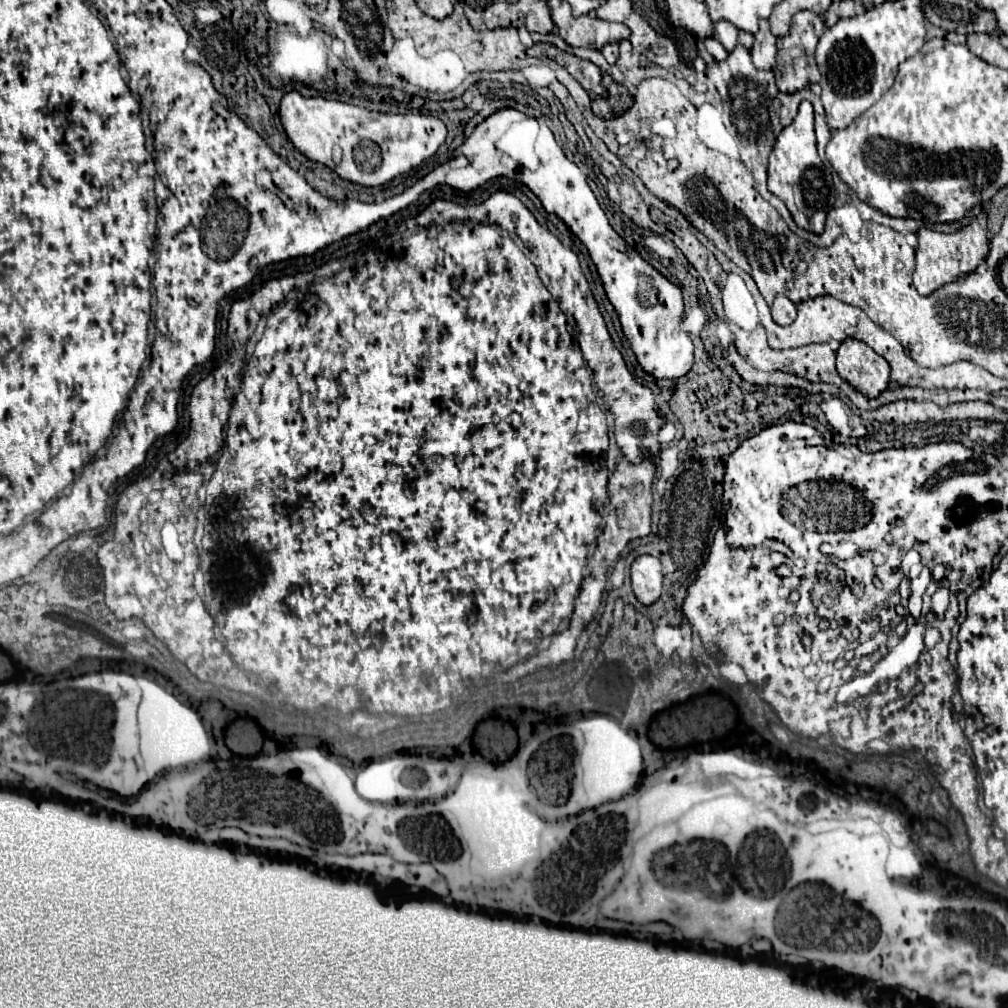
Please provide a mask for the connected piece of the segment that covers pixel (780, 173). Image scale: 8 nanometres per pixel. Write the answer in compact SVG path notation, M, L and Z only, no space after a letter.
M808 100L800 104L800 110L794 122L786 126L776 138L776 144L770 152L770 164L768 164L768 190L786 204L794 222L800 228L808 232L816 232L816 234L824 230L826 214L832 208L832 192L824 182L822 160L818 158L818 152L816 152L814 112Z

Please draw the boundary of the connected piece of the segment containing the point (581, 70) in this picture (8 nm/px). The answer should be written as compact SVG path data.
M562 52L562 58L560 58L562 66L584 86L584 90L592 92L592 94L598 94L598 96L608 96L606 88L602 86L602 72L596 64L588 62L588 60L580 60L578 56L574 54L568 54L568 52Z

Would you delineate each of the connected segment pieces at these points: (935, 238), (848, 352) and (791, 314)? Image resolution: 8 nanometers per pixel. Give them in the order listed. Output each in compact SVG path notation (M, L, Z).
M980 212L968 226L958 232L934 232L930 228L918 230L918 248L916 248L916 270L914 270L914 286L920 294L932 294L936 288L958 280L958 276L970 274L976 266L988 256L988 230L986 230L986 214Z
M846 338L836 352L838 374L866 398L878 398L890 382L888 362L866 342Z
M776 296L772 304L772 320L780 326L788 326L796 320L796 306L786 296Z

